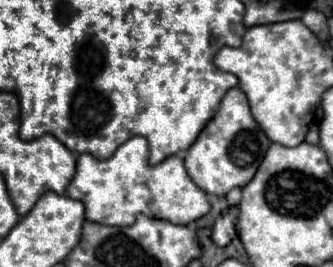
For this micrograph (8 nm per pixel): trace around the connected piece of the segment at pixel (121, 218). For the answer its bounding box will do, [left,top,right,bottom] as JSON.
[66,137,210,225]

